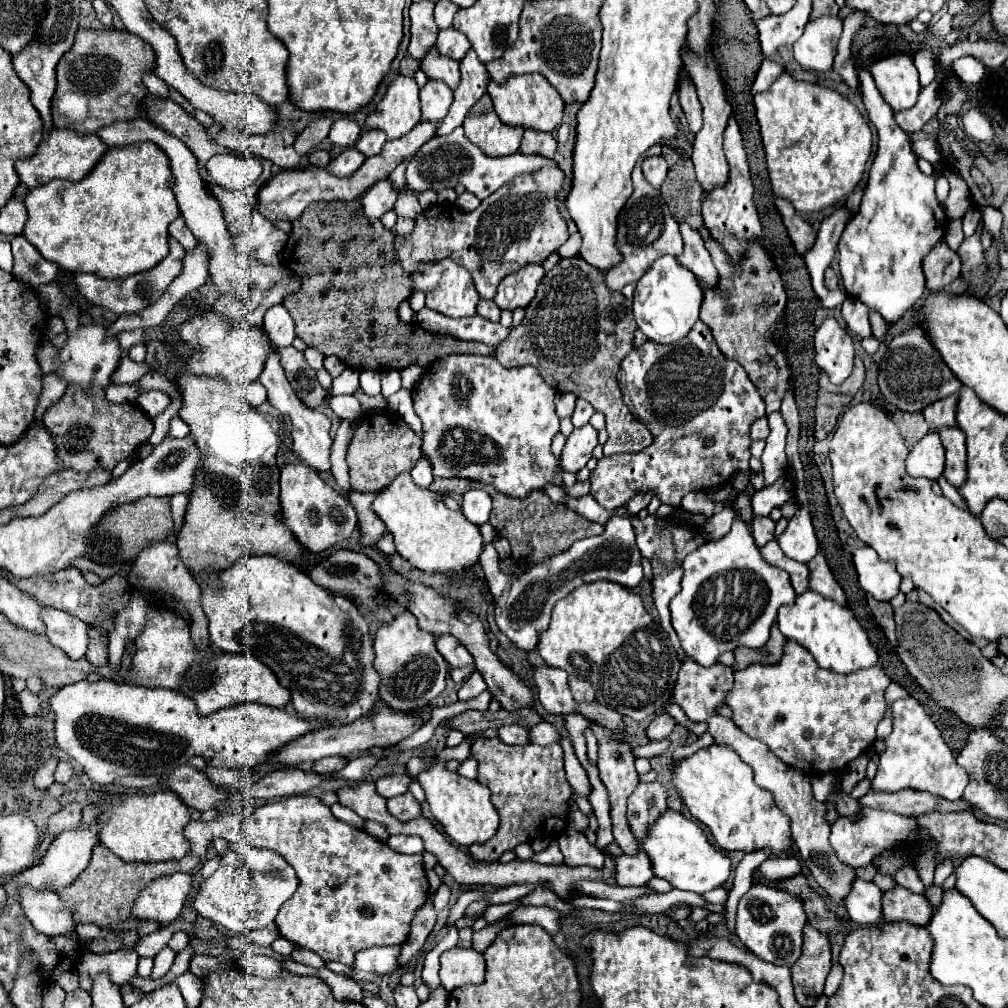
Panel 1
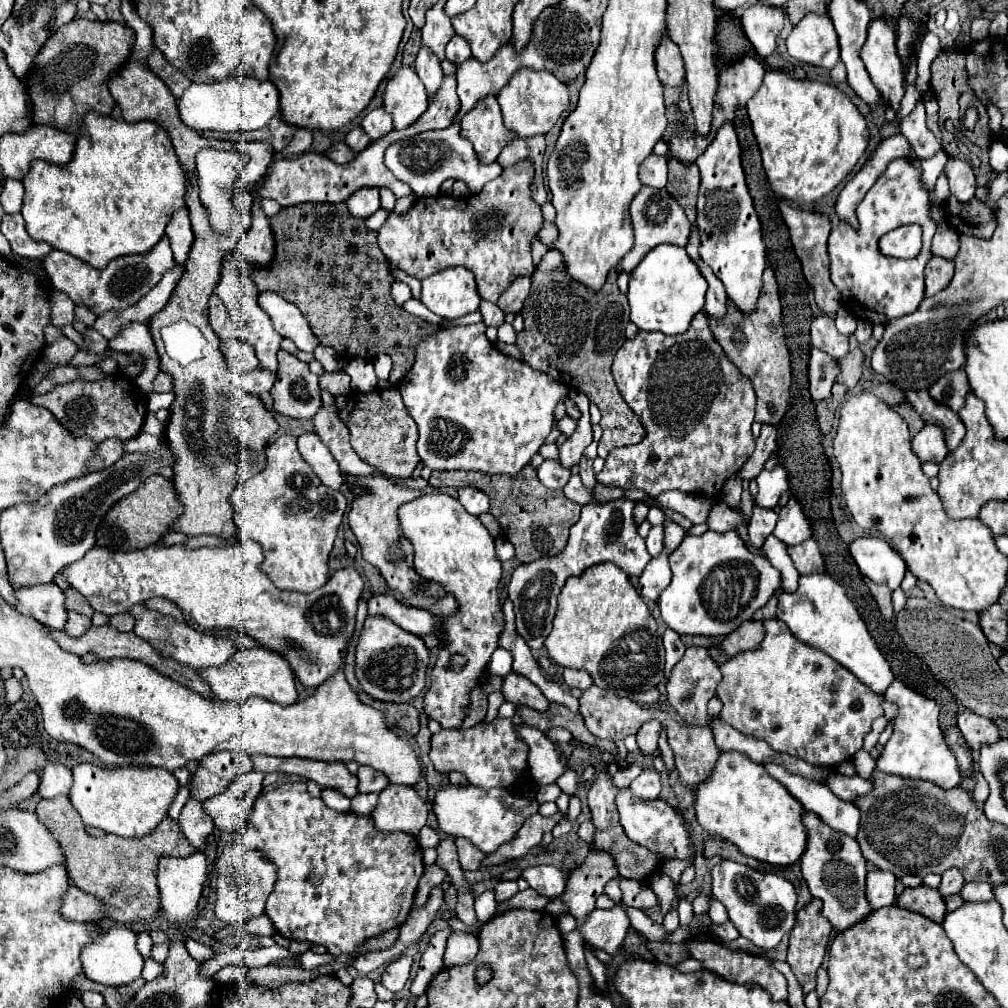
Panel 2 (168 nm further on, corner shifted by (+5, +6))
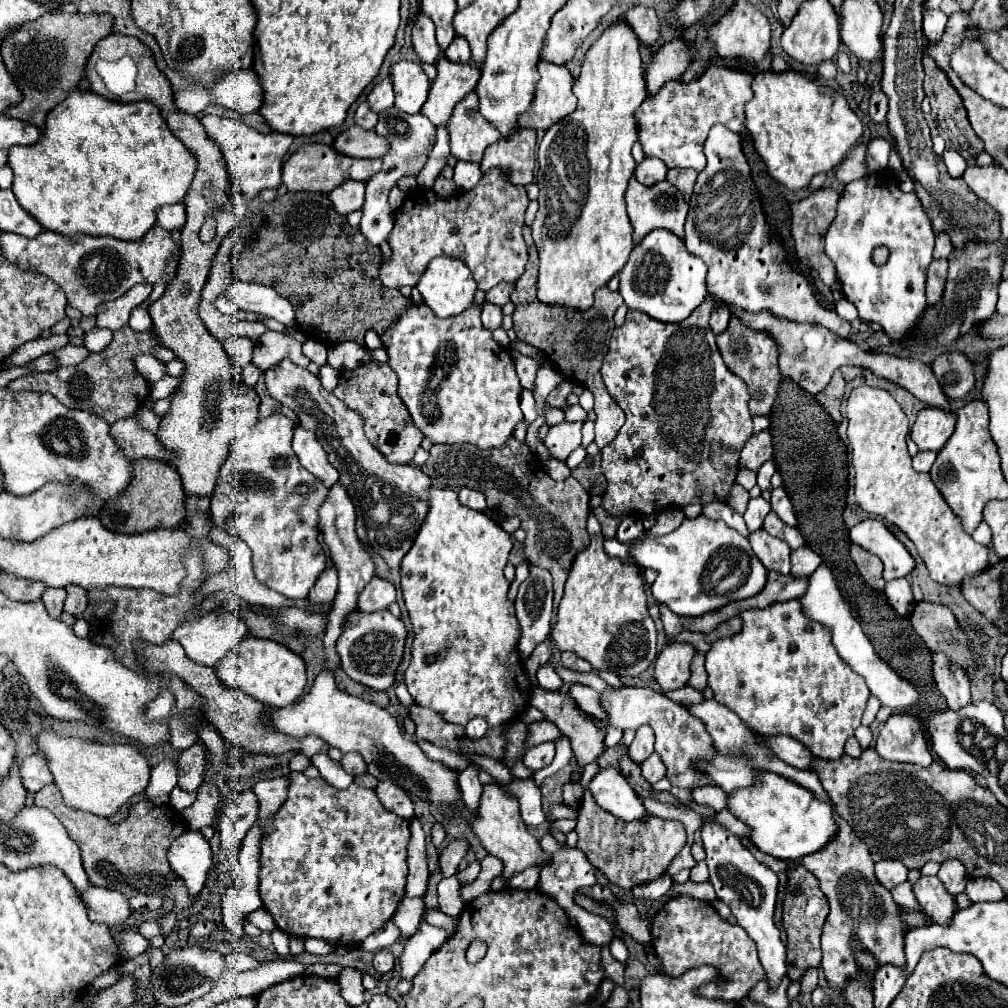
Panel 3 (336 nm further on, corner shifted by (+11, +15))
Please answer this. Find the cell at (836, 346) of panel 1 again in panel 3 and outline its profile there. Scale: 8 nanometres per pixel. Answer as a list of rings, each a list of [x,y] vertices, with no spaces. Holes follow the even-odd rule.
[[[713,125],[713,129],[709,131],[709,137],[705,141],[703,151],[707,157],[707,167],[699,173],[695,189],[693,189],[693,197],[689,201],[689,213],[687,213],[687,221],[685,221],[683,243],[685,243],[689,253],[693,253],[705,261],[709,293],[713,293],[715,297],[719,297],[721,301],[729,303],[735,309],[749,311],[749,313],[771,311],[773,315],[785,317],[789,321],[813,323],[813,325],[827,327],[829,331],[847,339],[851,333],[849,321],[839,319],[833,309],[821,307],[815,301],[815,295],[813,295],[809,283],[805,281],[805,277],[787,265],[785,249],[775,241],[771,245],[771,237],[767,233],[761,201],[759,201],[759,195],[757,195],[755,185],[751,181],[747,159],[741,151],[741,135],[729,131],[725,125]]]

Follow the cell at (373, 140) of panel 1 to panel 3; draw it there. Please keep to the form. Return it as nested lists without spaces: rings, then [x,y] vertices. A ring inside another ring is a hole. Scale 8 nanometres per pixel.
[[[383,79],[381,83],[377,83],[371,93],[367,95],[367,103],[369,107],[379,115],[381,111],[393,107],[393,89],[391,89],[391,81],[389,79]]]

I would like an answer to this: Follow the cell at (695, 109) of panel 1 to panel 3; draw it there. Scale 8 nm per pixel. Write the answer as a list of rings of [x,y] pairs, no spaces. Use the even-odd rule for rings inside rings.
[[[633,7],[623,17],[633,27],[633,31],[637,33],[637,37],[641,39],[643,45],[647,45],[649,49],[657,47],[661,21],[659,21],[659,17],[655,15],[655,11],[651,7]]]

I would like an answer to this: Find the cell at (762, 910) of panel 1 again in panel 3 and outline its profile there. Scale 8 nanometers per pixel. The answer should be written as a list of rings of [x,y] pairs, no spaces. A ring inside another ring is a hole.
[[[707,823],[701,829],[701,837],[703,837],[703,847],[707,853],[707,865],[709,865],[709,881],[715,887],[717,899],[721,899],[723,903],[729,905],[731,913],[735,915],[737,923],[747,931],[747,935],[755,941],[757,949],[759,949],[759,959],[763,969],[767,971],[765,979],[777,987],[781,977],[786,974],[786,947],[779,939],[779,929],[773,923],[773,913],[775,913],[775,905],[777,905],[777,885],[779,885],[779,877],[767,869],[765,865],[761,865],[745,847],[743,843],[725,827],[717,825],[717,823]],[[723,869],[735,869],[741,879],[735,881],[725,881],[721,877]]]

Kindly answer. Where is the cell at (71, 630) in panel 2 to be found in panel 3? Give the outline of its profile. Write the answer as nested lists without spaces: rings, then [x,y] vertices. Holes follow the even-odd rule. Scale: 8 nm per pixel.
[[[47,589],[47,591],[43,593],[43,603],[45,603],[45,607],[47,607],[47,613],[49,613],[53,619],[61,619],[65,599],[67,599],[65,589]]]

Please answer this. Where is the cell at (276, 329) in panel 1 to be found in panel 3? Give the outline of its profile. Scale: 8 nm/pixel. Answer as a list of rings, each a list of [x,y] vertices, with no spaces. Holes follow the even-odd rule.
[[[235,281],[225,295],[243,311],[255,311],[267,315],[287,327],[297,327],[293,305],[281,297],[275,289],[261,283],[243,283]]]

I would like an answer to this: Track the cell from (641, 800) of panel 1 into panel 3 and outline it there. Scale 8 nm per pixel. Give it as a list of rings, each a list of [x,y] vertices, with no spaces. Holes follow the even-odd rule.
[[[653,753],[651,757],[647,757],[643,763],[641,763],[641,773],[643,777],[649,781],[649,783],[655,783],[659,781],[661,777],[665,777],[665,765],[661,763],[659,755]]]

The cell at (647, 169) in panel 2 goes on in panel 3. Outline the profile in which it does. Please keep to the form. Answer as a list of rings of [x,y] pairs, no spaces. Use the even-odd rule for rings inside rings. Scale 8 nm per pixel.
[[[645,157],[637,167],[635,167],[635,177],[643,185],[655,185],[657,181],[663,181],[667,175],[667,165],[661,159],[651,159]]]

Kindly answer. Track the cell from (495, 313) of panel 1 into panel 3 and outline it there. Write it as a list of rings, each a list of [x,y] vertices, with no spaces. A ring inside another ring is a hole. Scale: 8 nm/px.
[[[485,303],[483,311],[481,311],[481,321],[487,329],[495,329],[501,325],[501,307],[493,305],[493,303]]]

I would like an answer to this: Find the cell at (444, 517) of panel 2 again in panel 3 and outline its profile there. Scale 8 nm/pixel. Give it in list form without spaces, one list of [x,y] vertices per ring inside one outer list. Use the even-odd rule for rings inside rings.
[[[429,489],[429,513],[415,537],[411,551],[401,563],[401,589],[405,607],[409,611],[415,643],[413,659],[405,671],[405,685],[417,705],[437,711],[445,721],[467,725],[473,717],[487,719],[489,727],[497,727],[517,719],[529,705],[529,681],[519,663],[517,639],[519,623],[515,619],[513,603],[505,601],[509,583],[503,577],[507,555],[513,547],[507,535],[495,521],[483,513],[459,503],[451,489]],[[427,655],[439,655],[437,663],[427,663]]]

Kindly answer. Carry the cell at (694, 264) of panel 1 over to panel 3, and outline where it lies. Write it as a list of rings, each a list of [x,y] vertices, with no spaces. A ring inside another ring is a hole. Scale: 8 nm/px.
[[[707,293],[707,299],[715,299],[715,309],[711,313],[711,329],[713,333],[721,333],[727,329],[727,323],[729,323],[729,317],[731,317],[731,311],[727,305],[723,305],[723,301],[719,301],[717,297],[711,297],[711,293]]]

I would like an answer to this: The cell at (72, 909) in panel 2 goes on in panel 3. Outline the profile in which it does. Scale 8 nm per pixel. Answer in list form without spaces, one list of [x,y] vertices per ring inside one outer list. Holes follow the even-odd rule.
[[[91,885],[85,893],[79,893],[79,897],[85,903],[89,919],[93,923],[121,927],[131,915],[131,907],[127,905],[127,899],[119,891]]]

